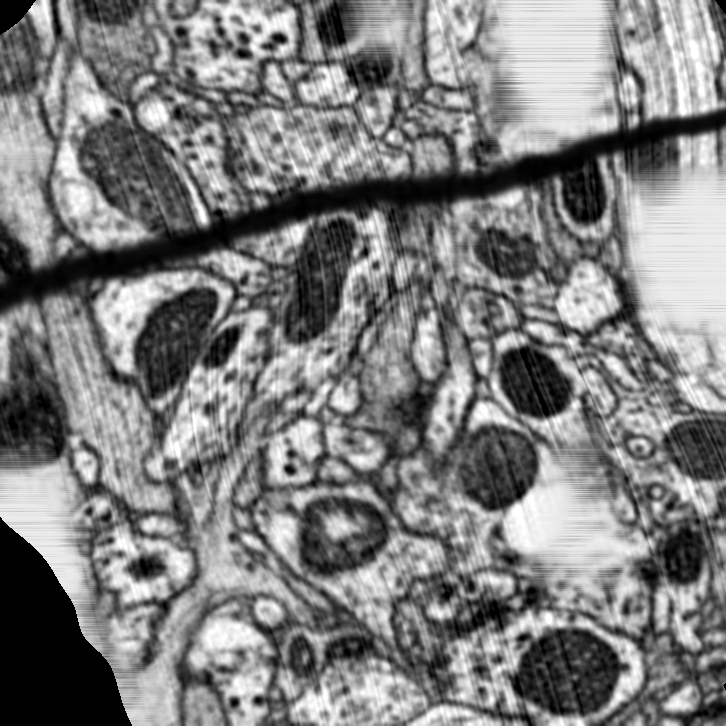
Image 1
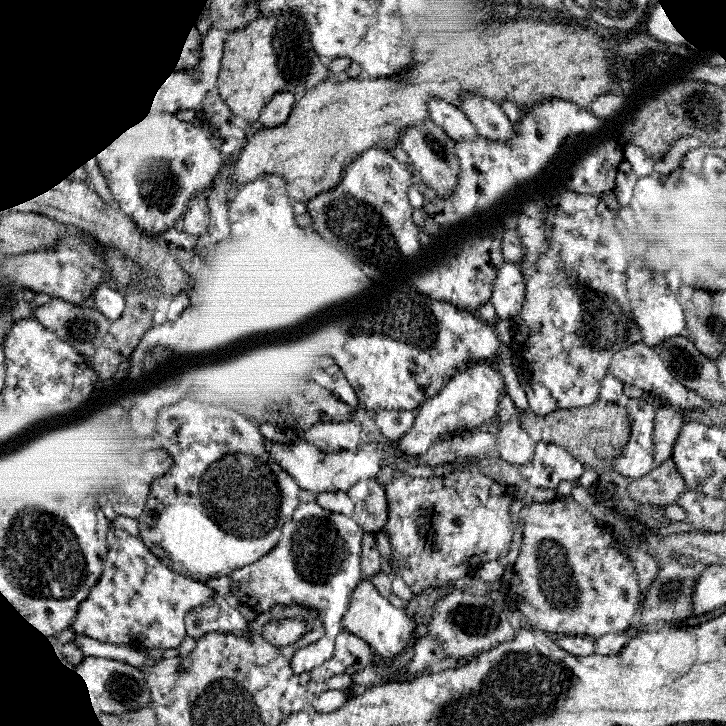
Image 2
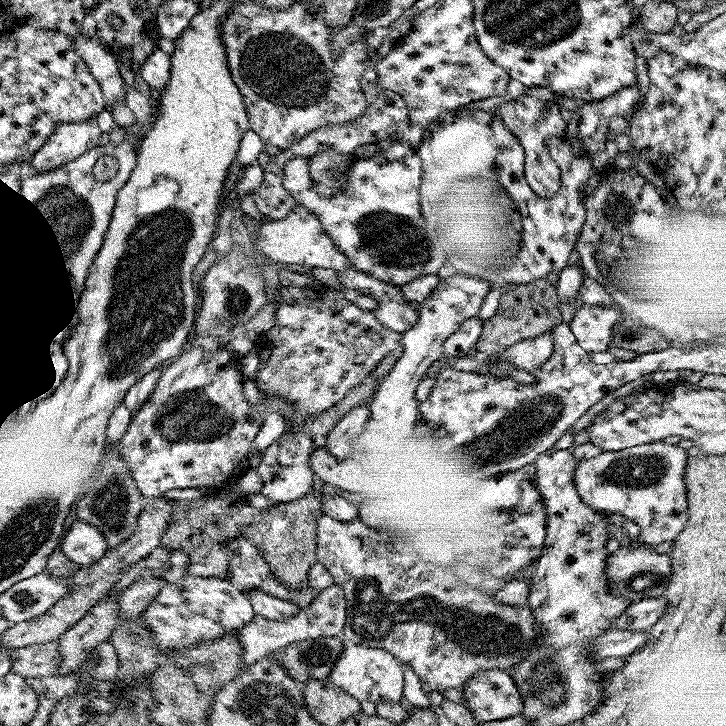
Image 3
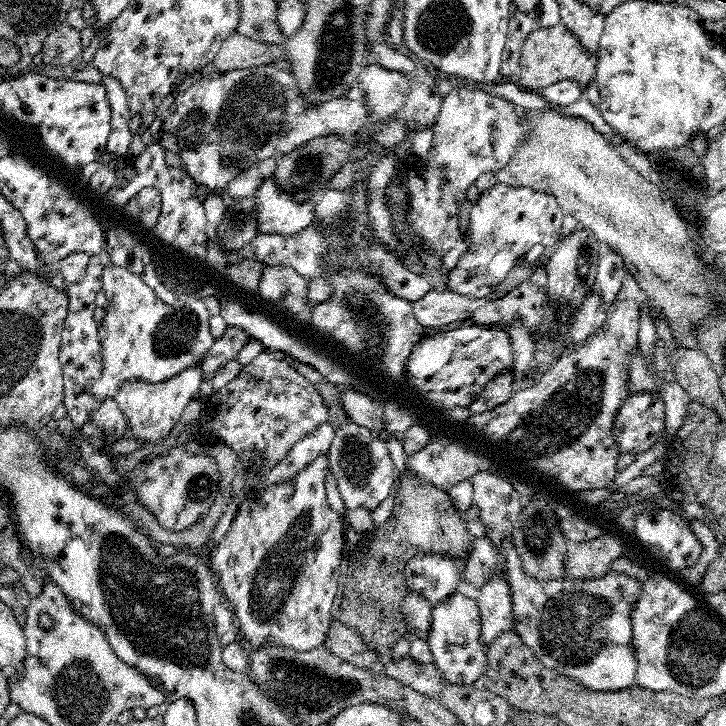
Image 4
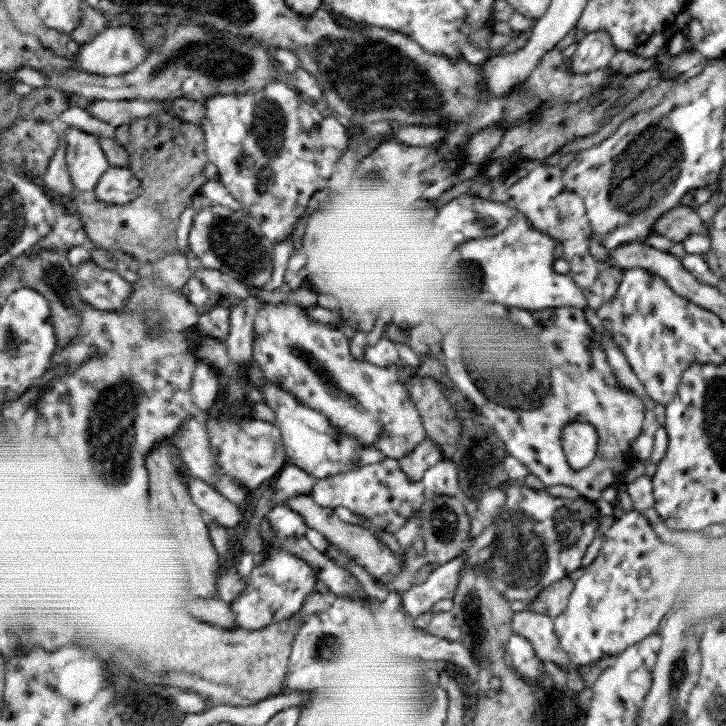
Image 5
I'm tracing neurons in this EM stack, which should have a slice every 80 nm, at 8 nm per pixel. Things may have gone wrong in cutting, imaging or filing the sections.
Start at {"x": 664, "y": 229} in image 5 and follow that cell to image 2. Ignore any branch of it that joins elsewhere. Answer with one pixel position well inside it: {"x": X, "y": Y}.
{"x": 137, "y": 723}

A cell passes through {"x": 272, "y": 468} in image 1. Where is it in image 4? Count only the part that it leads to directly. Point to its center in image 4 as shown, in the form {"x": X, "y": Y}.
{"x": 277, "y": 210}

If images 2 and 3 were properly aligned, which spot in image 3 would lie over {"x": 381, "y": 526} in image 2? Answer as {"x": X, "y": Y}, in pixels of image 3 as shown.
{"x": 369, "y": 306}

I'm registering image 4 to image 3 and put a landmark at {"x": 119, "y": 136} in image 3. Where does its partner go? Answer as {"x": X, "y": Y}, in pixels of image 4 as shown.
{"x": 17, "y": 587}

